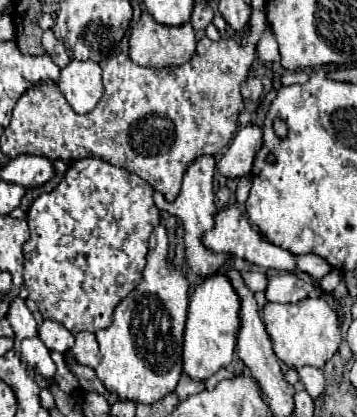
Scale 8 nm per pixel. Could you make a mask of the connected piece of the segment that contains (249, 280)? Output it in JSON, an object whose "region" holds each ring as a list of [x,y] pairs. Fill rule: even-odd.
{"region":[[[244,272],[242,278],[244,278],[244,284],[252,292],[264,292],[266,290],[266,280],[268,280],[266,274],[262,274],[262,272]]]}

